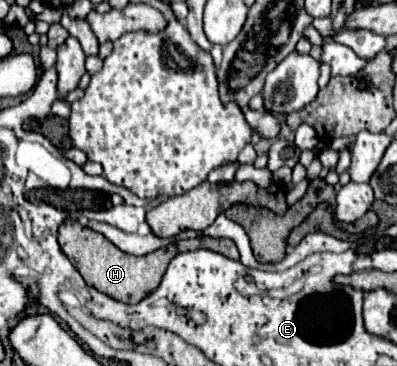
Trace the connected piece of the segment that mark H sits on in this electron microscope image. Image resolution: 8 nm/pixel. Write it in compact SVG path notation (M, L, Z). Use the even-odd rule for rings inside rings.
M64 221L58 229L58 243L62 247L62 251L68 255L68 259L76 265L76 269L80 271L80 275L84 277L84 281L88 285L92 285L94 289L98 289L100 293L124 301L124 303L140 303L146 295L150 295L162 281L164 275L164 267L158 269L156 265L156 251L136 257L136 255L128 255L120 249L116 249L116 245L112 245L110 241L104 241L104 237L100 237L100 233L82 227L78 221Z

